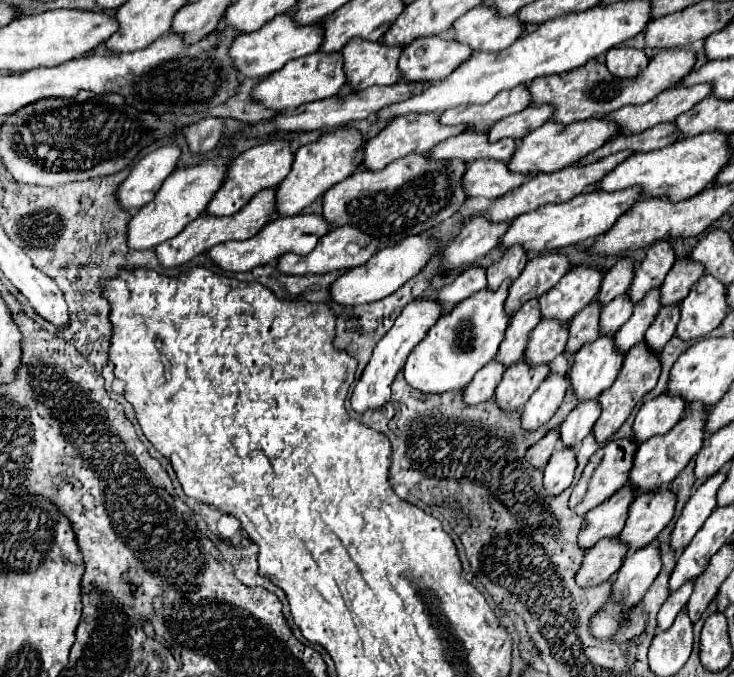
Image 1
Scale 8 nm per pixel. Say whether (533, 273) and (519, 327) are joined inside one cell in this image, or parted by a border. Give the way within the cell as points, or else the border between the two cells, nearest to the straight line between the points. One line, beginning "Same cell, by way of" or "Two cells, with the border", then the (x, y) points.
Two cells, with the border (511, 315), (514, 315), (518, 310), (520, 310), (520, 308), (528, 300), (531, 300), (532, 298), (539, 298)

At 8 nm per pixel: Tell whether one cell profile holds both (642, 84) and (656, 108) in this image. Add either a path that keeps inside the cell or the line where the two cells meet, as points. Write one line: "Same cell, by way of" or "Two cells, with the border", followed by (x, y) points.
Two cells, with the border (607, 116), (627, 105), (645, 104), (648, 100), (652, 100), (654, 96), (664, 92), (664, 90), (679, 85)

